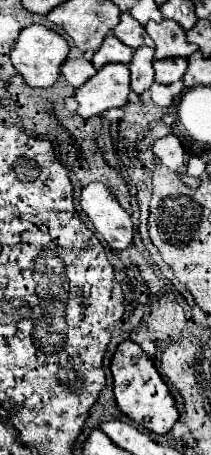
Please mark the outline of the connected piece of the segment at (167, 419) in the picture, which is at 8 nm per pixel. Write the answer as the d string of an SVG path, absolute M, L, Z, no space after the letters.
M124 340L112 358L110 370L114 376L114 396L116 396L118 408L128 418L132 418L136 424L148 428L154 434L170 432L172 426L176 424L176 420L180 418L180 414L176 410L174 396L170 394L166 382L158 374L154 362L144 354L144 350L138 344Z

